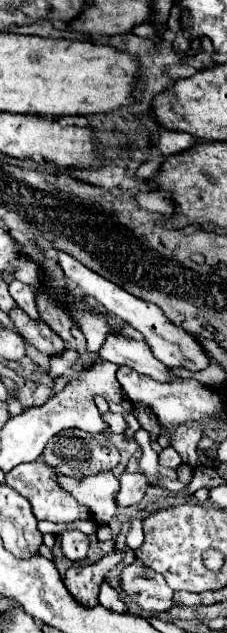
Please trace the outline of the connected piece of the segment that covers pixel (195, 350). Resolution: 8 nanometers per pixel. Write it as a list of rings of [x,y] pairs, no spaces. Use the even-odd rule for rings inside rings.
[[[58,251],[58,263],[60,267],[64,269],[66,277],[80,285],[84,289],[84,293],[92,299],[96,299],[96,303],[100,307],[104,307],[108,313],[112,313],[114,317],[122,319],[124,323],[128,323],[130,327],[134,327],[136,331],[142,333],[144,341],[150,345],[152,353],[156,355],[156,359],[160,359],[162,363],[166,363],[168,367],[186,367],[190,371],[198,371],[198,369],[206,369],[208,367],[208,357],[204,353],[204,349],[196,343],[196,339],[182,331],[180,327],[176,327],[172,321],[166,319],[166,315],[154,305],[154,303],[148,303],[148,301],[142,301],[142,299],[136,299],[134,295],[130,295],[128,291],[124,291],[122,287],[114,285],[112,281],[96,275],[92,269],[84,267],[78,259],[72,259],[72,255],[68,255],[66,251]]]

